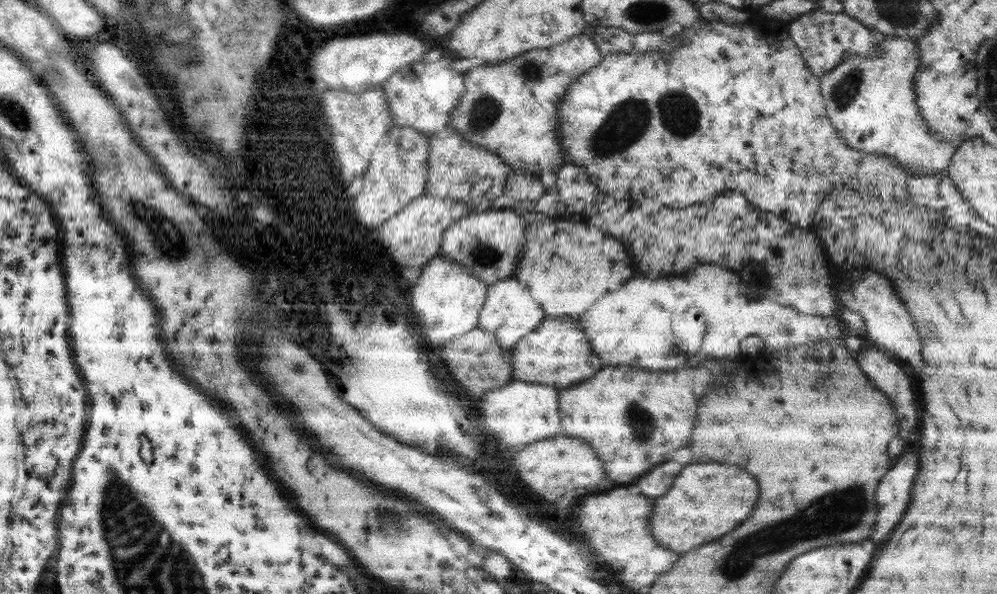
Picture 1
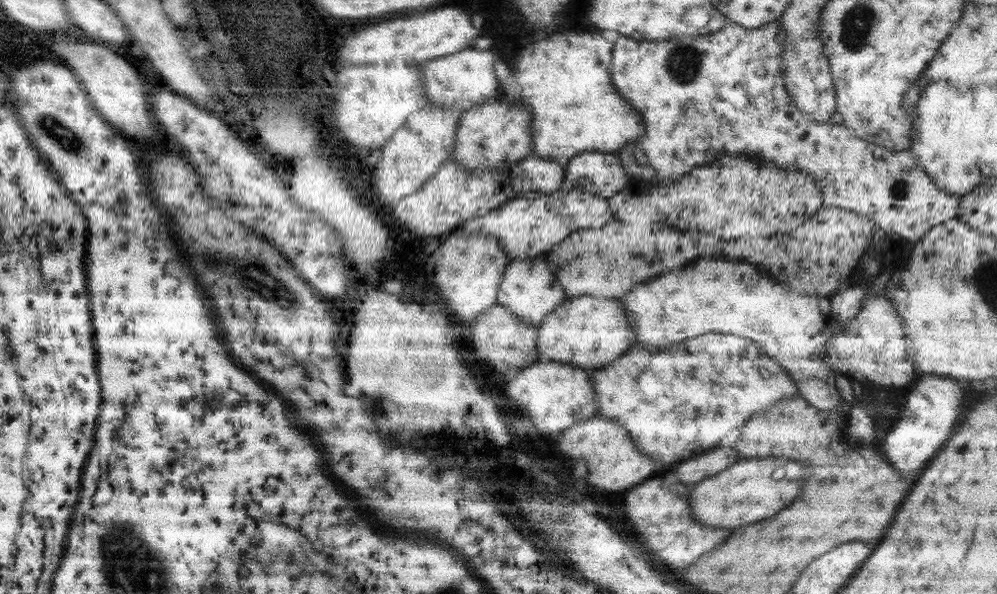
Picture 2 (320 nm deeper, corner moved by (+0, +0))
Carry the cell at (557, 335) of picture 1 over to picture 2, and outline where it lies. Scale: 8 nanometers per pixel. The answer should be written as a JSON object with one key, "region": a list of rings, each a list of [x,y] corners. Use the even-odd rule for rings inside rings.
{"region":[[[591,295],[565,297],[537,326],[536,355],[539,359],[578,366],[589,372],[619,358],[631,342],[635,342],[634,332],[619,299]]]}

